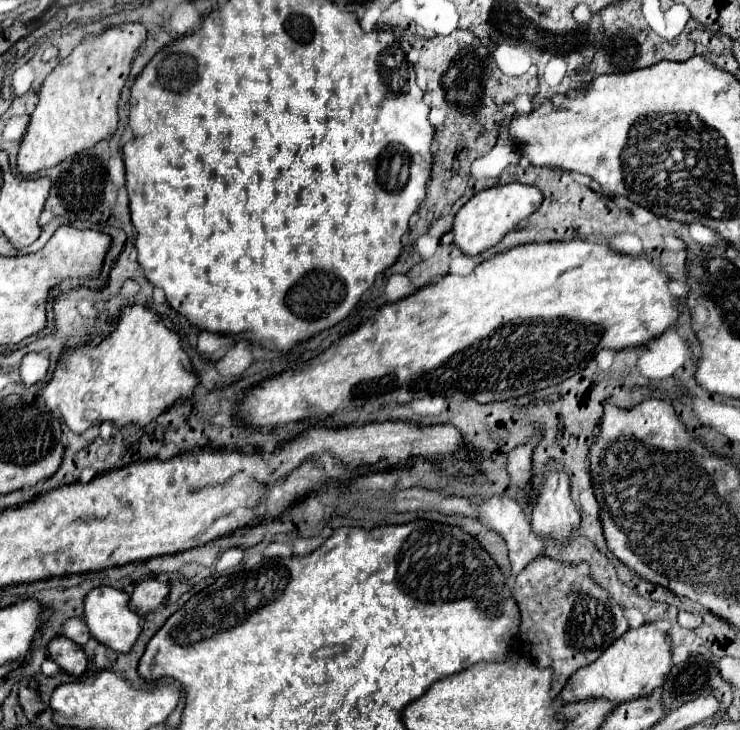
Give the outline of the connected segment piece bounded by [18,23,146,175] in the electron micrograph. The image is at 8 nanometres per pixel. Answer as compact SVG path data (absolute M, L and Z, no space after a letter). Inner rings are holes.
M124 23L120 27L110 27L100 35L86 37L58 67L46 77L38 91L38 105L30 117L28 131L22 139L20 153L18 153L18 171L24 175L38 173L42 169L54 167L64 159L94 147L98 141L110 139L118 127L118 99L120 91L130 75L130 65L134 61L134 53L146 39L146 29L142 23Z

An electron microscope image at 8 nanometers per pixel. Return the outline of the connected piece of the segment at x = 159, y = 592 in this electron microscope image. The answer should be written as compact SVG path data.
M146 579L134 587L130 609L138 615L148 615L162 607L170 595L170 585L158 581L158 579Z

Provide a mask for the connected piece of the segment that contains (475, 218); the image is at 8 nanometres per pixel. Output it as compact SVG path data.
M508 183L508 185L496 185L490 189L484 189L476 193L456 215L454 219L454 243L462 249L464 255L478 255L494 245L498 245L506 233L514 231L518 223L526 217L530 217L540 205L542 205L542 191L534 185L524 183Z

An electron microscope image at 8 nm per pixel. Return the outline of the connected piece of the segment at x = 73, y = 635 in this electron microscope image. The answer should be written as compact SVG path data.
M70 619L70 621L66 621L64 635L68 639L72 639L74 643L78 643L78 645L86 645L92 639L92 635L88 631L88 625L82 619Z

